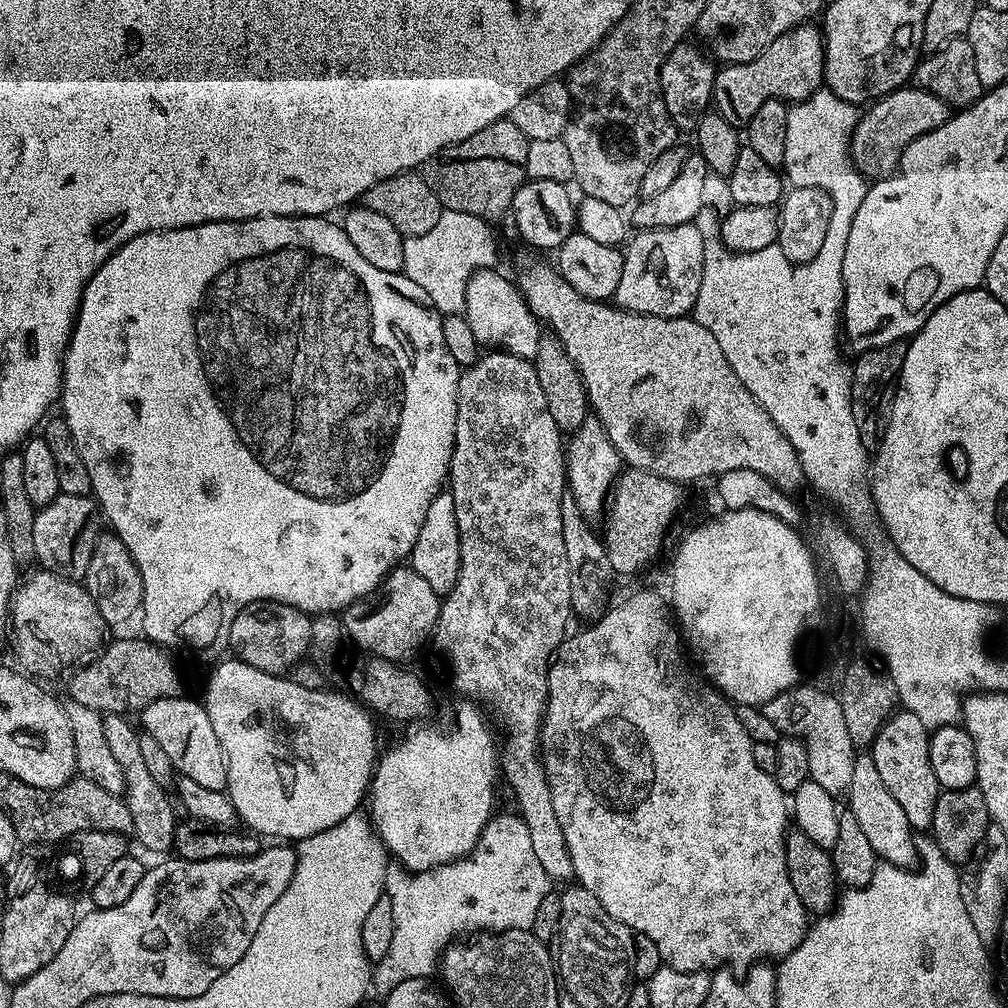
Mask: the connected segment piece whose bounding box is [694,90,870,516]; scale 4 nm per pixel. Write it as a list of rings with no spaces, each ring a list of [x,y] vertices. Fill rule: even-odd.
[[[817,90],[808,96],[805,100],[793,103],[788,109],[788,137],[786,138],[786,158],[784,159],[784,168],[787,171],[796,172],[801,168],[804,172],[812,172],[811,187],[821,188],[828,193],[828,197],[836,203],[833,203],[830,222],[826,234],[822,238],[822,248],[814,258],[805,264],[791,264],[782,254],[780,245],[777,243],[766,246],[766,250],[754,250],[753,252],[729,252],[724,244],[720,241],[720,222],[721,217],[715,216],[711,212],[711,207],[705,206],[698,213],[694,221],[696,229],[702,234],[704,239],[704,265],[702,266],[702,286],[698,286],[698,298],[694,309],[694,319],[714,338],[718,338],[718,346],[722,346],[722,354],[726,354],[726,362],[730,362],[730,370],[734,370],[736,377],[743,382],[746,390],[754,394],[754,398],[764,407],[766,414],[774,418],[774,422],[786,434],[790,446],[800,453],[800,465],[804,471],[805,481],[810,485],[813,484],[818,491],[824,492],[824,496],[832,504],[837,504],[842,511],[848,516],[860,516],[864,512],[864,500],[866,504],[866,477],[870,472],[870,452],[869,449],[862,446],[862,438],[858,434],[858,426],[854,426],[854,414],[852,413],[852,373],[849,365],[840,361],[840,352],[836,347],[842,344],[842,313],[844,310],[844,279],[842,278],[842,258],[846,255],[846,238],[850,238],[850,225],[854,222],[854,214],[858,214],[858,206],[862,206],[862,198],[866,198],[869,185],[865,177],[861,176],[856,165],[852,163],[852,154],[850,151],[850,141],[852,132],[862,115],[861,109],[857,105],[846,102],[838,98],[827,90]]]

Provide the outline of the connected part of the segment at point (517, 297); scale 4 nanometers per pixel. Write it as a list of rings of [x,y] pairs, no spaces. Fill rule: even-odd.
[[[482,269],[473,273],[466,286],[462,315],[468,320],[480,346],[513,352],[518,358],[535,361],[542,339],[541,325],[526,306],[519,287],[513,281],[511,284],[500,270]]]

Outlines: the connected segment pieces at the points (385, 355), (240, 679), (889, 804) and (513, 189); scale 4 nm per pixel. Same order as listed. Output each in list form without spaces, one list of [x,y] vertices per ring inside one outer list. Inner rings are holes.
[[[259,216],[253,220],[211,220],[209,224],[199,224],[189,228],[167,228],[161,232],[143,232],[130,242],[126,242],[90,278],[84,288],[84,297],[80,299],[80,309],[76,312],[76,325],[72,328],[72,337],[68,348],[64,351],[64,375],[60,385],[59,411],[62,413],[66,426],[78,446],[78,454],[82,454],[82,463],[90,474],[92,496],[94,497],[105,521],[112,523],[111,531],[130,550],[138,570],[142,574],[144,587],[143,635],[161,648],[177,650],[189,648],[192,652],[220,652],[229,647],[230,626],[234,618],[247,604],[256,604],[259,600],[273,600],[283,604],[294,604],[300,612],[319,614],[321,612],[339,613],[349,608],[356,600],[368,597],[375,592],[384,577],[401,562],[407,561],[412,555],[412,547],[418,538],[418,530],[422,526],[422,518],[426,518],[426,510],[430,502],[445,487],[448,480],[448,468],[452,465],[452,451],[456,437],[456,383],[460,381],[462,368],[456,364],[446,348],[442,336],[442,315],[427,297],[421,286],[404,275],[403,271],[387,272],[378,270],[378,266],[370,266],[358,250],[354,250],[354,242],[346,238],[343,227],[339,223],[331,224],[331,219],[322,216]]]
[[[235,658],[224,660],[208,676],[208,689],[202,695],[202,703],[206,714],[210,718],[210,726],[214,726],[214,734],[218,734],[218,742],[222,746],[222,754],[226,758],[226,770],[228,771],[227,794],[232,800],[232,805],[237,817],[242,821],[245,829],[259,834],[261,837],[277,836],[280,842],[299,842],[318,834],[322,830],[330,830],[330,826],[340,824],[346,817],[353,815],[356,808],[365,803],[368,790],[372,782],[372,773],[378,759],[376,752],[376,724],[373,713],[351,695],[343,696],[340,692],[333,690],[306,690],[306,686],[298,686],[291,678],[283,675],[275,676],[269,672],[258,670],[246,662]]]
[[[870,754],[857,755],[854,762],[854,778],[850,778],[850,786],[846,793],[847,807],[858,818],[858,826],[866,833],[870,846],[874,846],[877,857],[881,861],[893,864],[899,868],[911,869],[917,863],[917,837],[906,822],[906,814],[898,801],[886,790],[882,777],[878,774],[878,766],[874,766],[874,758]]]
[[[505,118],[486,126],[486,130],[478,130],[478,134],[470,134],[470,138],[462,142],[446,146],[441,152],[435,152],[422,165],[422,175],[430,190],[434,190],[441,209],[462,211],[476,215],[484,221],[494,222],[503,212],[505,215],[511,209],[514,194],[518,194],[518,190],[524,185],[528,142],[526,134],[522,134],[522,130],[514,126],[512,119]]]

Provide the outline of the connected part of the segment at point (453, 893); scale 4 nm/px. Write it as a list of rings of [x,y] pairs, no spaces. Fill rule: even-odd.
[[[518,814],[493,815],[472,851],[458,860],[451,860],[449,864],[440,864],[425,872],[411,873],[399,863],[389,863],[388,873],[384,875],[384,891],[394,910],[394,939],[390,941],[386,958],[375,961],[371,987],[375,991],[377,988],[380,994],[386,994],[394,990],[398,982],[431,977],[431,972],[433,975],[437,971],[444,949],[457,938],[463,937],[460,936],[463,932],[476,934],[481,930],[493,933],[531,929],[538,905],[542,898],[550,894],[548,887],[550,881],[546,870],[542,870],[542,862],[538,862],[534,845],[530,843],[530,830],[526,830],[526,822]]]

